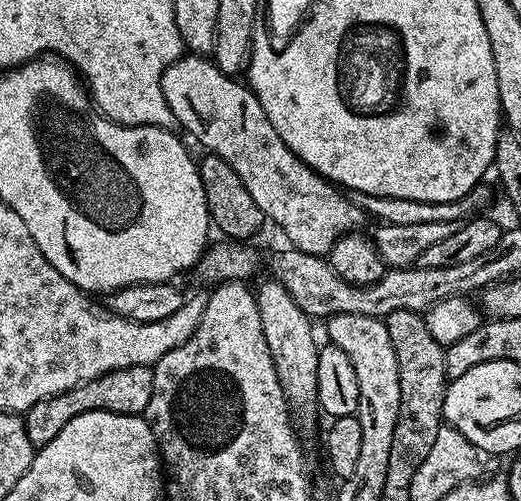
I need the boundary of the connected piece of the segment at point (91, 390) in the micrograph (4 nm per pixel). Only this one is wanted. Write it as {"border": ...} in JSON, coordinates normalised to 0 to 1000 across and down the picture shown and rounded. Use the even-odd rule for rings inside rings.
{"border":[[[250,733],[202,745],[169,764],[157,764],[136,780],[94,792],[86,800],[71,800],[44,828],[48,864],[56,864],[56,880],[69,892],[94,888],[140,832],[173,820],[207,820],[234,828],[274,828],[286,808],[286,792],[294,792],[294,739],[290,733]]]}

